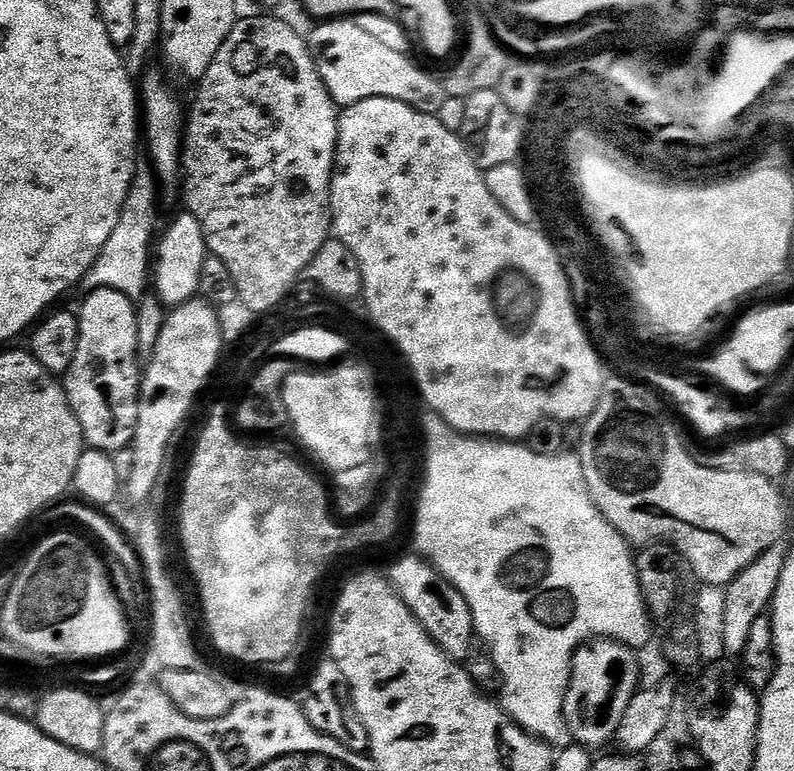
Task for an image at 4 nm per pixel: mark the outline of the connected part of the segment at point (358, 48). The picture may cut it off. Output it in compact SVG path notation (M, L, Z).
M333 18L317 23L310 35L312 57L316 59L316 69L330 90L332 101L338 106L357 104L366 98L394 98L406 102L420 112L436 113L442 110L445 98L444 85L428 72L423 72L408 56L403 56L396 48L391 48L384 40L379 40L372 32L352 18Z

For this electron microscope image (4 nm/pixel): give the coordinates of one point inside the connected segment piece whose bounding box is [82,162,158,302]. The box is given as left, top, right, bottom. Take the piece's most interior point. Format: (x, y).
(123, 264)

